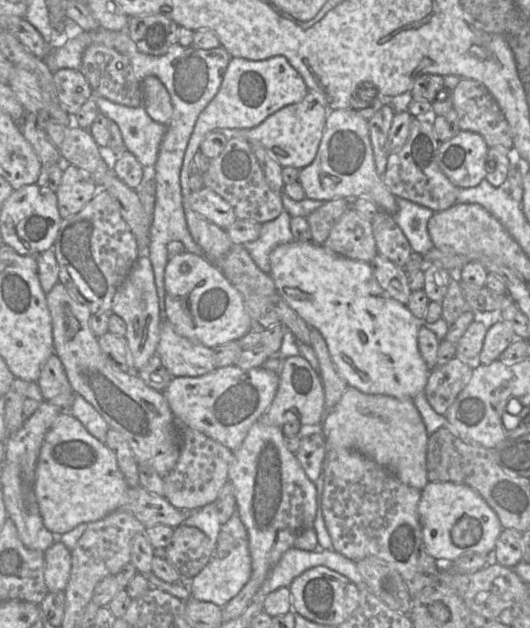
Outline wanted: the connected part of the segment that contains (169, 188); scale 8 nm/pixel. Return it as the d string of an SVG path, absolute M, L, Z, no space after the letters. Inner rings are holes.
M66 19L65 32L65 40L59 43L58 47L52 48L51 52L42 59L51 72L63 68L80 70L84 50L91 44L102 44L127 56L140 82L147 76L156 76L170 94L173 115L167 125L154 165L156 201L150 226L150 243L147 249L147 256L154 271L160 317L161 320L166 320L165 269L169 260L168 244L172 241L180 241L188 253L204 256L202 249L190 234L183 208L180 182L183 159L195 123L201 112L217 94L232 56L221 46L201 49L193 44L184 47L179 43L172 45L167 53L161 56L145 54L138 50L126 30L113 31L102 27L91 31L78 30L76 23L68 19Z

